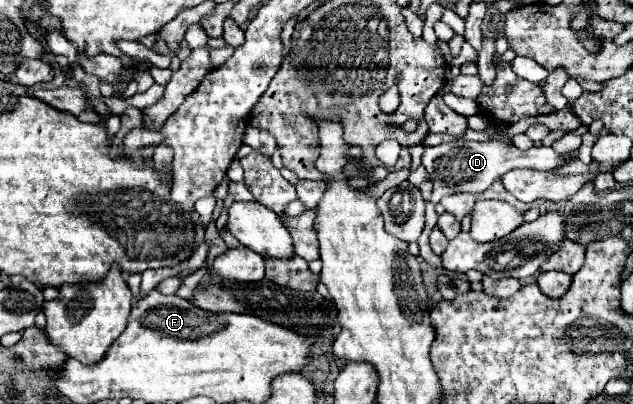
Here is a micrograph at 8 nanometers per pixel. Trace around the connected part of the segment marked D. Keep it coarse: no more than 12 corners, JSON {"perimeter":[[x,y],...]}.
{"perimeter":[[506,137],[426,147],[436,205],[482,195],[516,167],[556,169],[578,151],[520,151]]}

